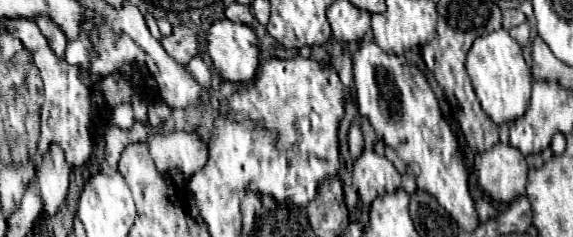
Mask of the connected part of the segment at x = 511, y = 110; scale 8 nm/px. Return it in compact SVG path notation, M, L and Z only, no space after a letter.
M498 29L498 31L492 31L488 35L474 39L474 45L468 51L466 71L472 79L472 85L474 85L474 91L482 109L492 117L494 123L498 125L502 121L508 123L524 115L530 103L532 73L524 61L522 47L516 43L516 39L510 37L506 29Z

